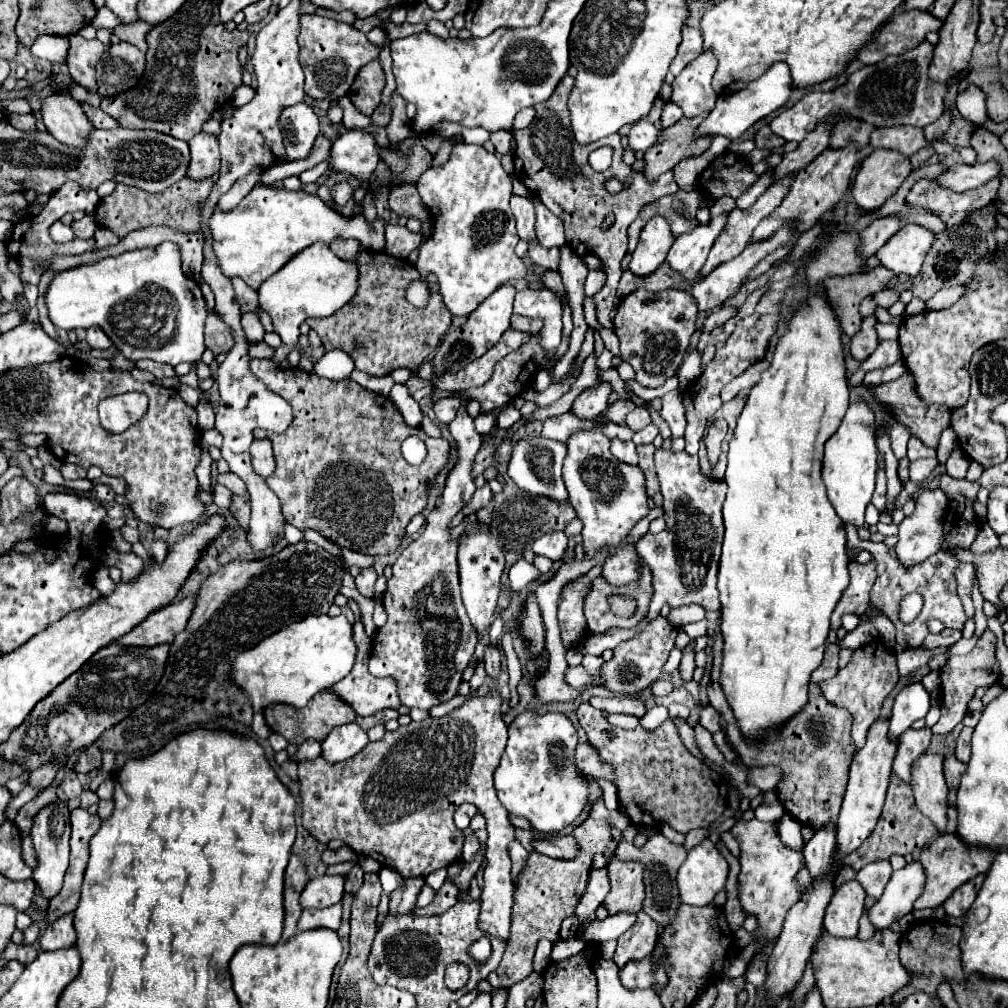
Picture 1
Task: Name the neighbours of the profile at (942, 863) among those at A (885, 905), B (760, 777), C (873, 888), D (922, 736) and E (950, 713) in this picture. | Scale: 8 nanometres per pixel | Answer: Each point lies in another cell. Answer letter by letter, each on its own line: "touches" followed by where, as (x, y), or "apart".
A: touches (922, 886)
B: apart
C: apart
D: apart
E: apart

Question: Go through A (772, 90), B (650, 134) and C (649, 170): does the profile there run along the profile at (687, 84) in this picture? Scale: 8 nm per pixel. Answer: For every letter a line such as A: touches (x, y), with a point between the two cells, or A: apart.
A: touches (713, 107)
B: apart
C: touches (694, 116)

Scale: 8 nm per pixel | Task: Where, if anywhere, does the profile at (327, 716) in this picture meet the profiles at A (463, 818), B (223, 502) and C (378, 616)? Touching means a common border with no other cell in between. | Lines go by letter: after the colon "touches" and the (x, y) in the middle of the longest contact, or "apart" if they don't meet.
A: apart
B: apart
C: apart

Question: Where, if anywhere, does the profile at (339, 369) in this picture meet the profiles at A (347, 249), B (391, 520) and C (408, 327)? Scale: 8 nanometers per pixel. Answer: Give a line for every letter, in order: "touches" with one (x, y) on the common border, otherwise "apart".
A: apart
B: touches (327, 377)
C: touches (346, 353)

